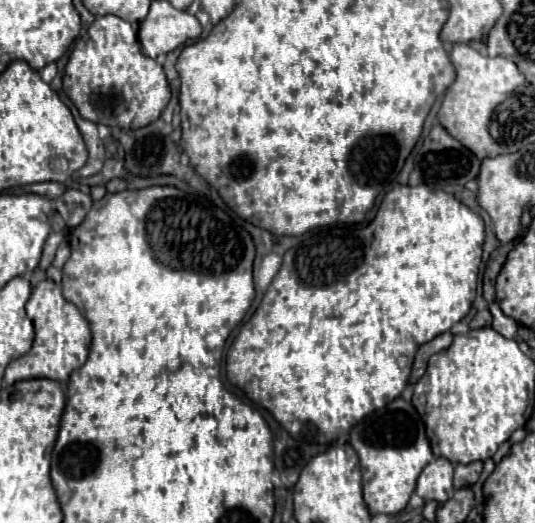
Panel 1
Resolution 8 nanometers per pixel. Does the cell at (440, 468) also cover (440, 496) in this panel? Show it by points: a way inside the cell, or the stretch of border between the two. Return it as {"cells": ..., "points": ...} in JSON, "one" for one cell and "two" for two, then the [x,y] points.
{"cells":"one","points":[[437,475]]}

